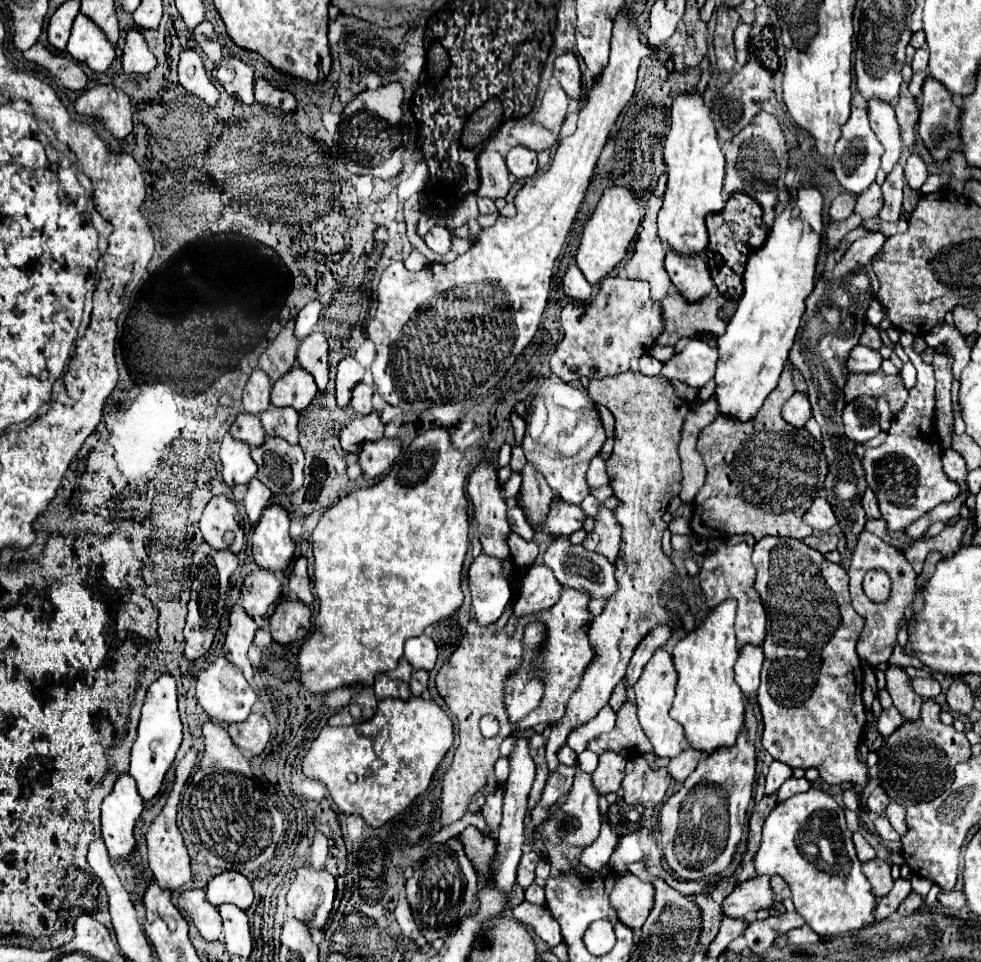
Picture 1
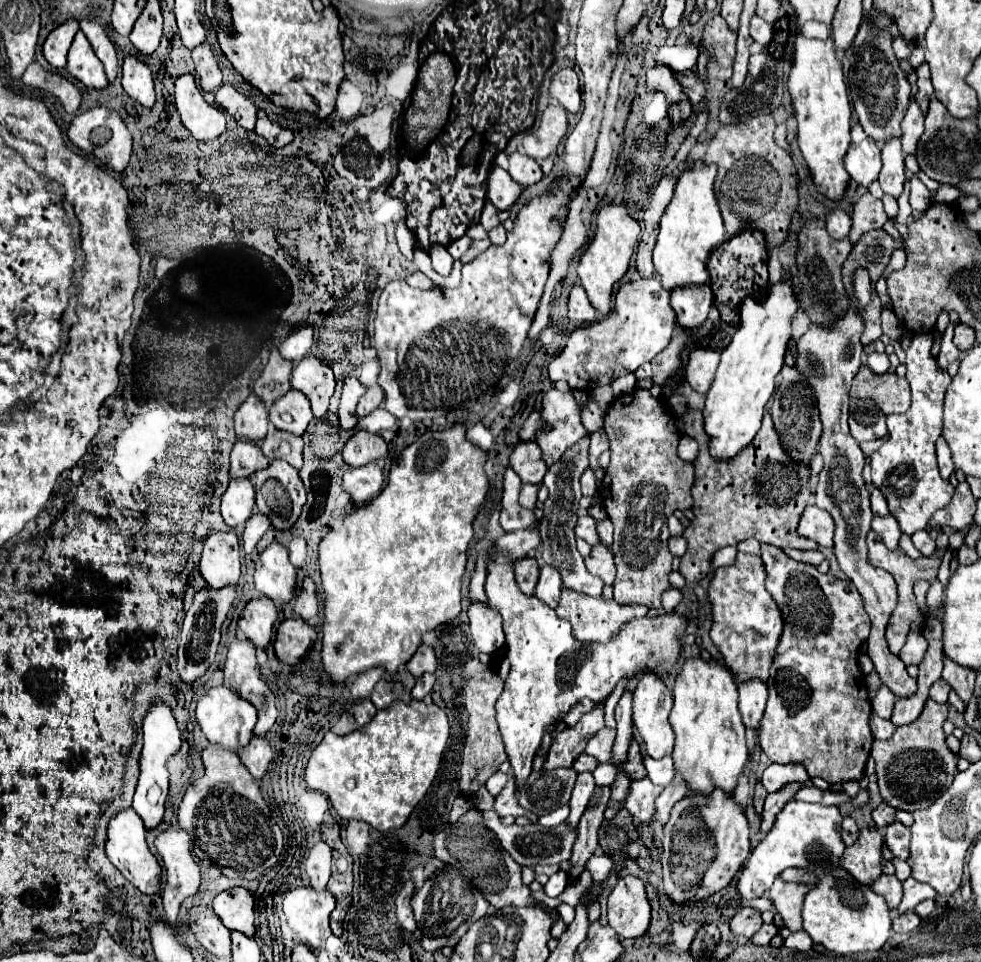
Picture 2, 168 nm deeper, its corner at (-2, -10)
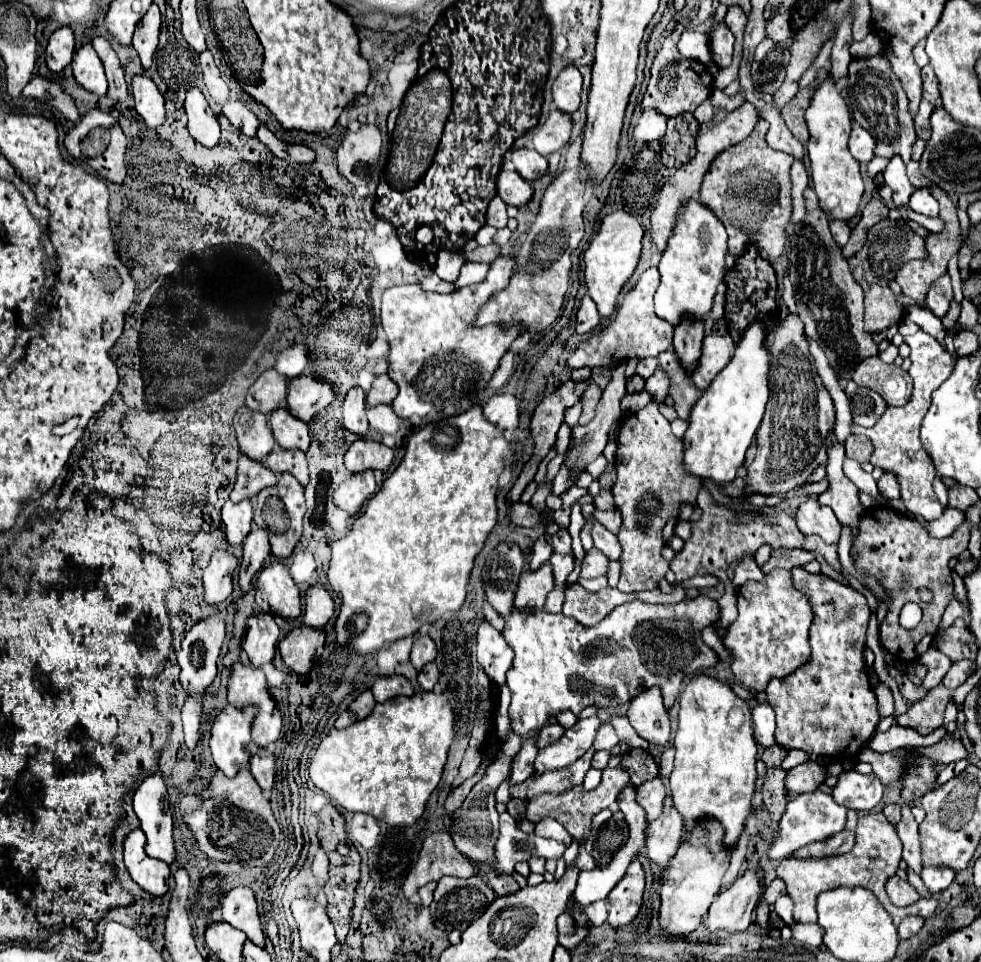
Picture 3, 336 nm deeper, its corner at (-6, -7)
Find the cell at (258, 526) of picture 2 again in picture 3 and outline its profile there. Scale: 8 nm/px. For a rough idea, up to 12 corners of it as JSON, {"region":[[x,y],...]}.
{"region":[[252,529],[242,545],[238,583],[242,595],[270,555],[266,531]]}

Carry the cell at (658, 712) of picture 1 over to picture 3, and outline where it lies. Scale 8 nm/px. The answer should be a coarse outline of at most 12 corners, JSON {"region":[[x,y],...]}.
{"region":[[658,689],[630,701],[630,725],[650,745],[666,747],[670,719]]}

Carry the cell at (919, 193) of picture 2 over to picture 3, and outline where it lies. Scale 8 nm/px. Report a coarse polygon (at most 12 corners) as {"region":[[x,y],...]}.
{"region":[[926,187],[912,193],[908,207],[938,217],[938,201]]}

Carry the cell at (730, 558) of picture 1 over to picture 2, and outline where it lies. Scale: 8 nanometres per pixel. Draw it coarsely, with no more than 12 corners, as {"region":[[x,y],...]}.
{"region":[[760,556],[708,586],[710,638],[736,682],[768,680],[782,616]]}

